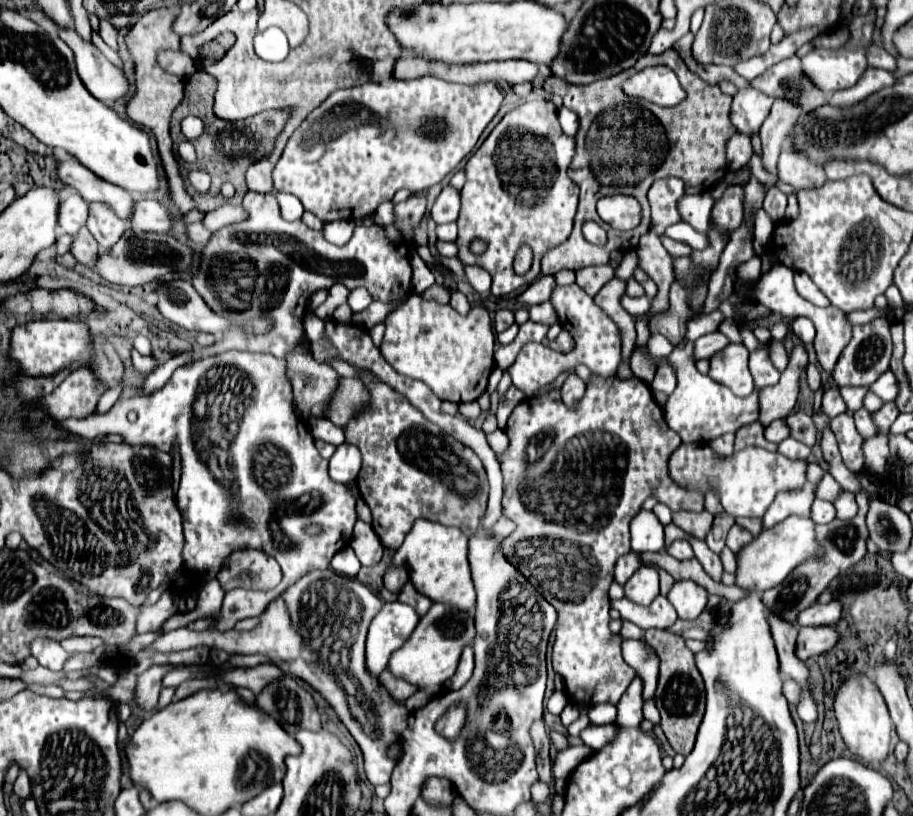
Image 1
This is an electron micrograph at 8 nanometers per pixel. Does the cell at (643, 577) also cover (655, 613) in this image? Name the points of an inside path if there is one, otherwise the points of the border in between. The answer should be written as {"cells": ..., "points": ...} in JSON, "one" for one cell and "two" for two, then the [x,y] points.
{"cells":"two","points":[[625,597],[630,602],[634,602],[634,604],[646,607],[654,601],[656,596],[660,595]]}

